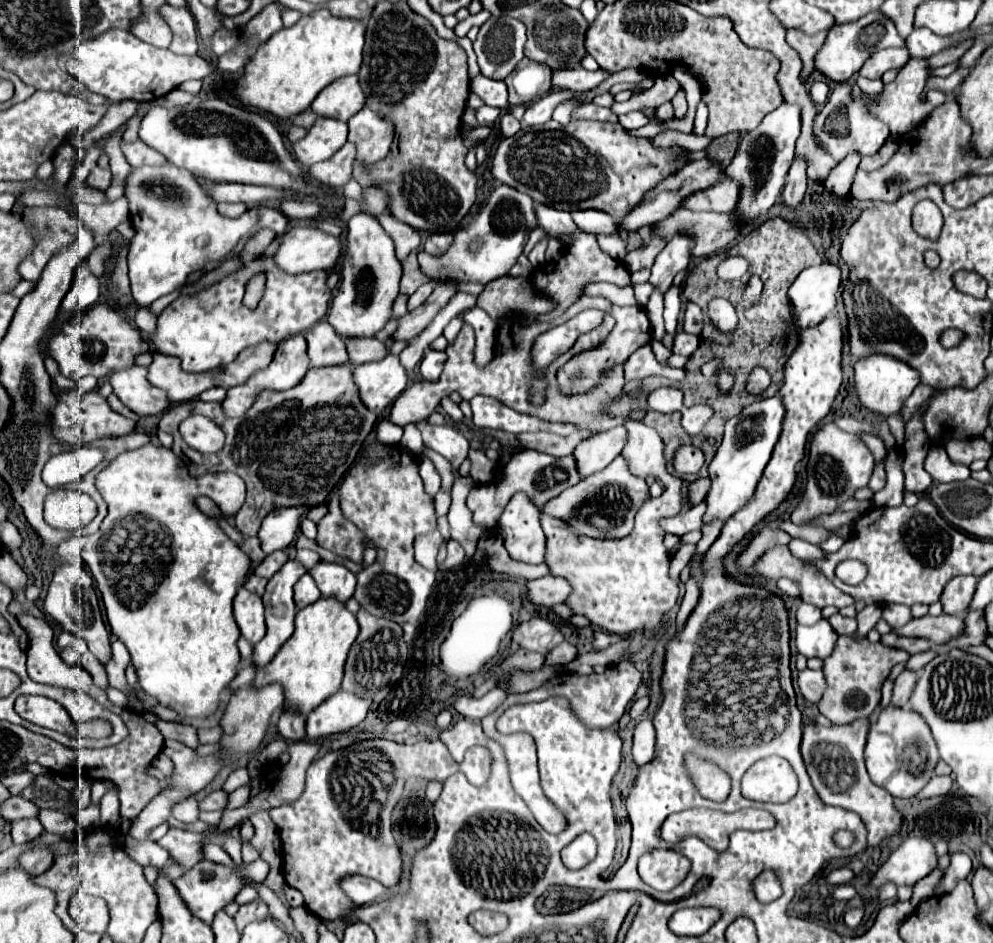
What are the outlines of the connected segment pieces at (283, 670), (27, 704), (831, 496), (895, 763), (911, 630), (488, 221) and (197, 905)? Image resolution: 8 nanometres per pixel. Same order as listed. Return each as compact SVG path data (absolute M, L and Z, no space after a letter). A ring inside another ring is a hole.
M322 596L314 604L302 608L296 614L296 630L276 652L272 662L258 670L252 686L278 682L284 686L284 708L298 710L302 714L312 712L322 700L330 698L342 682L346 656L360 632L356 616L334 596Z
M20 696L16 700L16 712L38 726L52 728L66 734L76 734L76 726L70 720L70 714L54 700L44 696Z
M824 424L810 442L810 460L808 460L808 482L802 494L800 504L792 512L794 524L806 524L820 514L832 514L838 504L852 498L854 490L864 488L874 470L874 456L856 434L844 432L836 424Z
M892 706L884 708L878 720L872 722L864 756L866 756L866 770L872 782L888 790L894 798L916 796L934 776L934 766L938 762L938 750L930 736L930 728L926 728L926 722L916 712L910 712L906 708L892 708ZM912 744L916 744L918 752L926 752L924 768L918 774L912 772L912 758L904 752L906 746L912 746Z
M940 614L940 616L922 616L922 618L914 618L910 620L906 626L902 628L894 628L894 632L898 636L916 636L916 638L928 638L934 640L934 646L942 646L944 642L948 642L950 638L958 636L964 628L964 620L960 616L948 616L948 614Z
M506 184L496 186L486 204L482 204L470 220L472 222L468 222L462 230L454 232L454 242L442 256L432 256L424 250L418 252L420 270L434 282L454 280L456 284L460 282L488 284L490 280L506 276L510 272L510 266L522 254L528 232L538 226L532 198L518 192L516 188L508 188Z
M258 858L250 864L234 864L234 866L222 866L222 864L216 864L210 860L200 860L194 868L186 870L186 874L182 878L174 880L174 884L178 884L178 892L182 892L182 898L186 900L186 904L194 912L194 916L198 916L206 924L212 924L214 914L236 898L236 894L244 888L246 880L264 882L266 874L268 874L268 862L262 858Z

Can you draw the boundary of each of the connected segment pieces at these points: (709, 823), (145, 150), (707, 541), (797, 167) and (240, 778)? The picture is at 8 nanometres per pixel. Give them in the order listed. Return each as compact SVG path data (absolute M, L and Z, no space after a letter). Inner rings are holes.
M694 808L668 816L662 824L662 838L668 844L678 844L688 836L696 836L714 850L726 850L728 836L734 830L740 830L736 828L734 814L720 814L706 808Z
M136 140L132 144L122 144L122 152L124 152L126 160L136 168L138 166L162 166L162 164L168 164L160 152L154 152L152 148L142 144L140 140Z
M712 520L710 524L702 524L702 538L696 544L698 546L698 554L706 554L708 548L716 542L716 538L720 536L722 530L722 522L720 520Z
M796 156L792 166L790 166L786 186L782 192L782 198L788 206L798 206L804 192L806 192L806 180L808 180L806 178L806 166L808 166L808 160L804 156Z
M238 768L236 772L232 772L224 784L224 792L232 794L234 790L238 790L240 786L246 786L250 782L250 778L244 778L244 768Z

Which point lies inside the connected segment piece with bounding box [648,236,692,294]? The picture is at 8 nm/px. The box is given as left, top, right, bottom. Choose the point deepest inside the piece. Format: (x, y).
(674, 258)

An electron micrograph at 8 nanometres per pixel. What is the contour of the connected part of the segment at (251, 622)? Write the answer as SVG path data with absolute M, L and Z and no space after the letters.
M240 588L234 598L234 618L240 628L240 634L250 644L258 644L264 638L266 624L264 624L262 600L252 592L248 592L246 588Z

